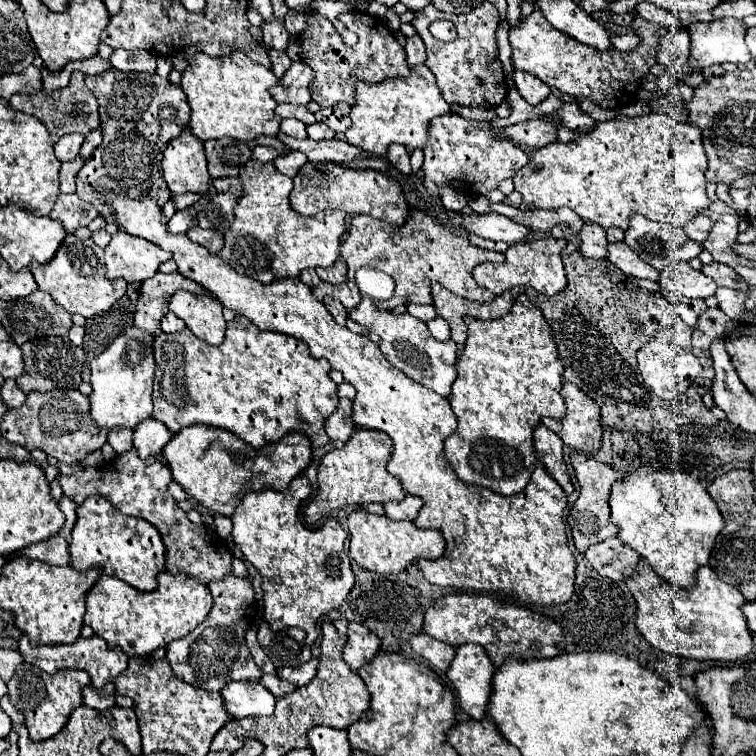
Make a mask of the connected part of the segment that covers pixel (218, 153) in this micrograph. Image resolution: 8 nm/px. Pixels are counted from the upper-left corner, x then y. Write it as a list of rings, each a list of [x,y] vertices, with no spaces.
[[[220,137],[220,139],[206,141],[204,153],[208,161],[208,173],[212,179],[238,175],[240,167],[246,165],[246,161],[250,161],[252,157],[248,145],[232,137]]]

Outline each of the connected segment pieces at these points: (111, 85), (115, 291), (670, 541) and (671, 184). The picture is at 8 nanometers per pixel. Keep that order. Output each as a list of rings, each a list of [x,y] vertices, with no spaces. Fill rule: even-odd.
[[[116,69],[98,77],[86,77],[86,85],[98,99],[104,139],[78,171],[76,195],[90,201],[96,209],[102,209],[104,215],[110,215],[110,209],[94,197],[94,189],[98,189],[98,185],[102,185],[102,189],[118,189],[118,193],[126,193],[128,197],[150,193],[152,197],[158,197],[160,205],[164,205],[172,193],[162,177],[162,149],[166,149],[166,141],[178,137],[190,121],[190,105],[182,87],[172,85],[156,73],[124,73]]]
[[[68,235],[52,261],[38,265],[32,261],[30,271],[38,283],[38,289],[52,295],[52,299],[62,305],[68,313],[80,313],[86,319],[108,311],[124,293],[128,283],[122,279],[108,281],[104,271],[104,251],[92,239],[78,239]]]
[[[652,467],[634,469],[632,473],[624,475],[620,481],[612,485],[610,507],[612,507],[610,521],[614,521],[614,525],[618,525],[620,529],[618,537],[634,551],[638,551],[640,557],[644,557],[662,579],[668,579],[680,587],[694,585],[698,567],[708,565],[712,545],[724,527],[724,519],[718,511],[716,501],[706,491],[706,485],[702,485],[696,477],[684,471],[666,471]]]
[[[640,115],[624,117],[596,123],[590,133],[576,135],[570,143],[550,143],[542,149],[536,149],[522,169],[514,175],[516,191],[522,193],[524,203],[534,205],[536,209],[560,209],[570,207],[584,221],[602,225],[604,229],[620,227],[628,229],[630,217],[640,213],[652,221],[668,223],[674,227],[686,225],[700,209],[708,209],[710,201],[706,197],[706,173],[708,159],[702,147],[702,135],[694,125],[678,121],[668,115]]]

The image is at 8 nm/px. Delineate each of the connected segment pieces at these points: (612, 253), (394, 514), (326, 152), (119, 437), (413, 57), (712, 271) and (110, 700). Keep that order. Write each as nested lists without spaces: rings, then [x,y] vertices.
[[[622,241],[620,243],[608,243],[608,257],[606,259],[628,277],[652,279],[652,281],[658,281],[658,277],[660,277],[660,273],[656,269],[650,269],[650,265],[638,261],[636,253],[632,249],[628,249],[628,245]]]
[[[406,495],[404,501],[390,501],[390,503],[386,503],[384,511],[386,511],[386,517],[390,517],[394,521],[400,521],[400,519],[414,521],[422,505],[424,505],[424,501],[420,497]]]
[[[276,133],[276,137],[280,141],[286,143],[286,147],[290,147],[292,151],[304,151],[308,155],[310,161],[334,161],[334,163],[340,163],[340,161],[352,161],[356,155],[360,155],[362,151],[346,141],[340,141],[340,139],[330,139],[330,141],[312,141],[312,139],[294,139],[294,137],[288,137],[286,133]]]
[[[112,429],[108,433],[108,443],[116,453],[124,453],[132,449],[132,431],[130,429]]]
[[[418,35],[408,37],[408,39],[406,39],[404,49],[406,49],[406,55],[408,55],[408,59],[406,59],[406,61],[408,61],[408,65],[410,65],[410,67],[420,65],[420,63],[424,63],[424,61],[426,61],[426,49],[424,49],[424,43],[420,41],[420,37],[418,37]]]
[[[710,263],[702,267],[702,273],[706,273],[708,277],[714,279],[714,283],[718,287],[730,287],[730,289],[748,289],[746,281],[742,281],[742,277],[738,277],[738,273],[734,273],[734,269],[722,265],[722,263]]]
[[[114,683],[102,687],[100,691],[98,689],[90,689],[90,685],[88,685],[86,689],[82,689],[82,703],[86,707],[98,709],[98,711],[106,711],[106,709],[114,707],[114,695],[116,695]]]

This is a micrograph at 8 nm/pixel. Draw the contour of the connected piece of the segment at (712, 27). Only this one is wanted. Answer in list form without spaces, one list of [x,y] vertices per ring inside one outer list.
[[[716,19],[710,23],[692,23],[690,31],[690,65],[704,69],[724,61],[744,65],[750,61],[746,47],[746,25],[738,19]]]

